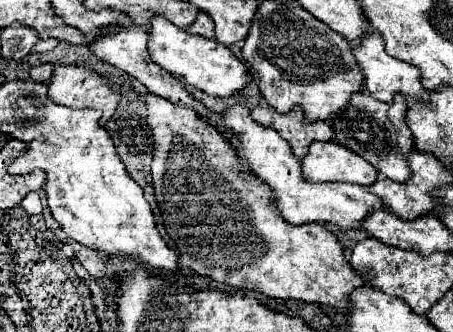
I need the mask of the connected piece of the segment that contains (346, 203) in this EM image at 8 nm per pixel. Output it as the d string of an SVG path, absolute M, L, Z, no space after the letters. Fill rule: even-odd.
M233 105L223 113L223 123L237 133L235 151L243 159L253 175L261 177L275 193L275 203L283 219L291 225L305 223L335 223L341 229L361 229L361 221L377 209L387 209L387 205L373 195L367 187L353 183L311 183L303 179L301 163L293 157L291 147L275 129L265 129L251 119L247 105Z

